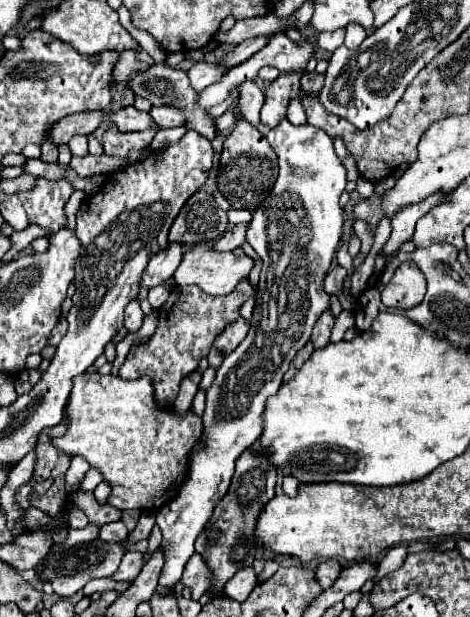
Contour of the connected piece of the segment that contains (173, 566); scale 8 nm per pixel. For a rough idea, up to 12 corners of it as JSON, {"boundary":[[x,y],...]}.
{"boundary":[[284,117],[248,243],[254,315],[206,391],[208,449],[156,511],[182,577],[236,459],[260,437],[342,235],[346,169]]}

